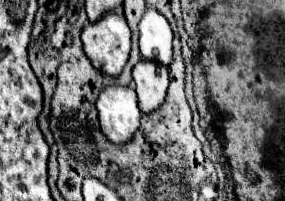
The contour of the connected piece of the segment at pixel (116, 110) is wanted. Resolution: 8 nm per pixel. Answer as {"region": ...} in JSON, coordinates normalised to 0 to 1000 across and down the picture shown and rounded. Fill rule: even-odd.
{"region":[[[372,428],[337,498],[337,537],[358,667],[400,716],[456,697],[491,627],[498,557],[477,507],[477,448],[456,428]]]}

